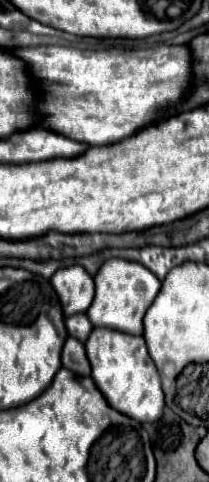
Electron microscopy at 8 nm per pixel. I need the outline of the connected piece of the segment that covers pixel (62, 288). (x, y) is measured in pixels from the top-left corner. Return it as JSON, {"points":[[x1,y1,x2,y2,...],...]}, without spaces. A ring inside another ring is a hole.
{"points":[[82,266,60,268,52,276,52,286,62,304,64,316,86,312,94,298,94,280]]}

